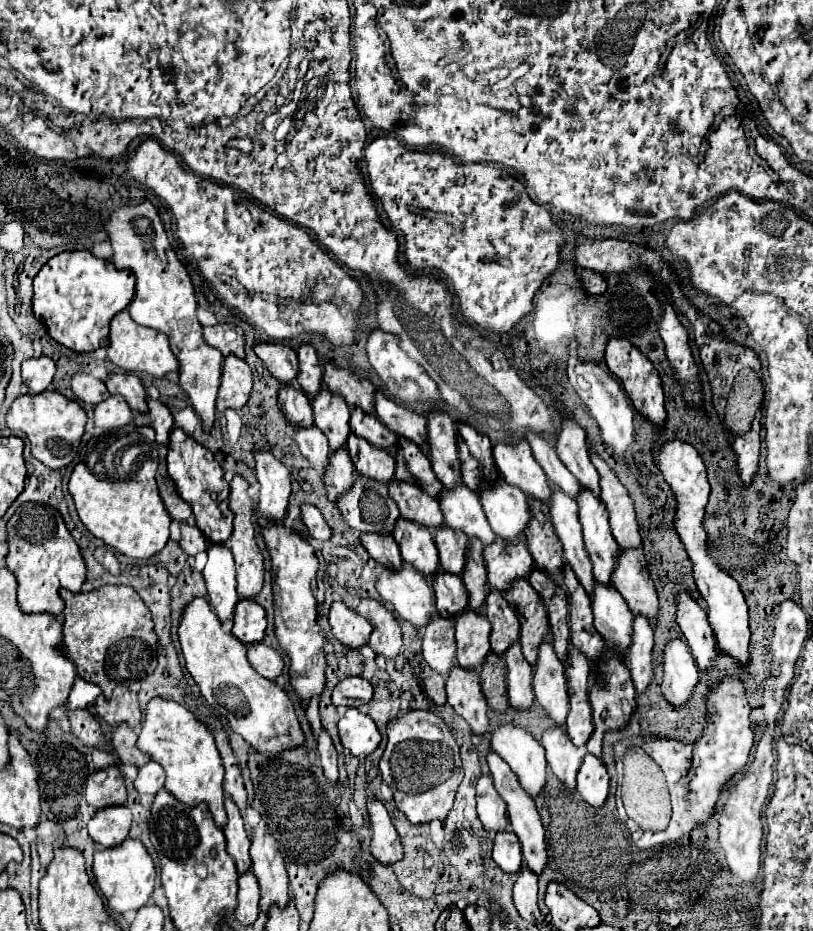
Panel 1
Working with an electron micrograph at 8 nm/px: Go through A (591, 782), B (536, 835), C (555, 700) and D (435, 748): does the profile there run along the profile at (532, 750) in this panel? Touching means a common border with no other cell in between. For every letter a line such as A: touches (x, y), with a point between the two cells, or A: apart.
A: apart
B: touches (514, 774)
C: apart
D: apart

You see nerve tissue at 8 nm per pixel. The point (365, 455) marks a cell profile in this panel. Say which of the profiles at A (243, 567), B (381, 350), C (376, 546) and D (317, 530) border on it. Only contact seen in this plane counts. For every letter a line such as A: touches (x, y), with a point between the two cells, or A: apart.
A: apart
B: apart
C: apart
D: apart

